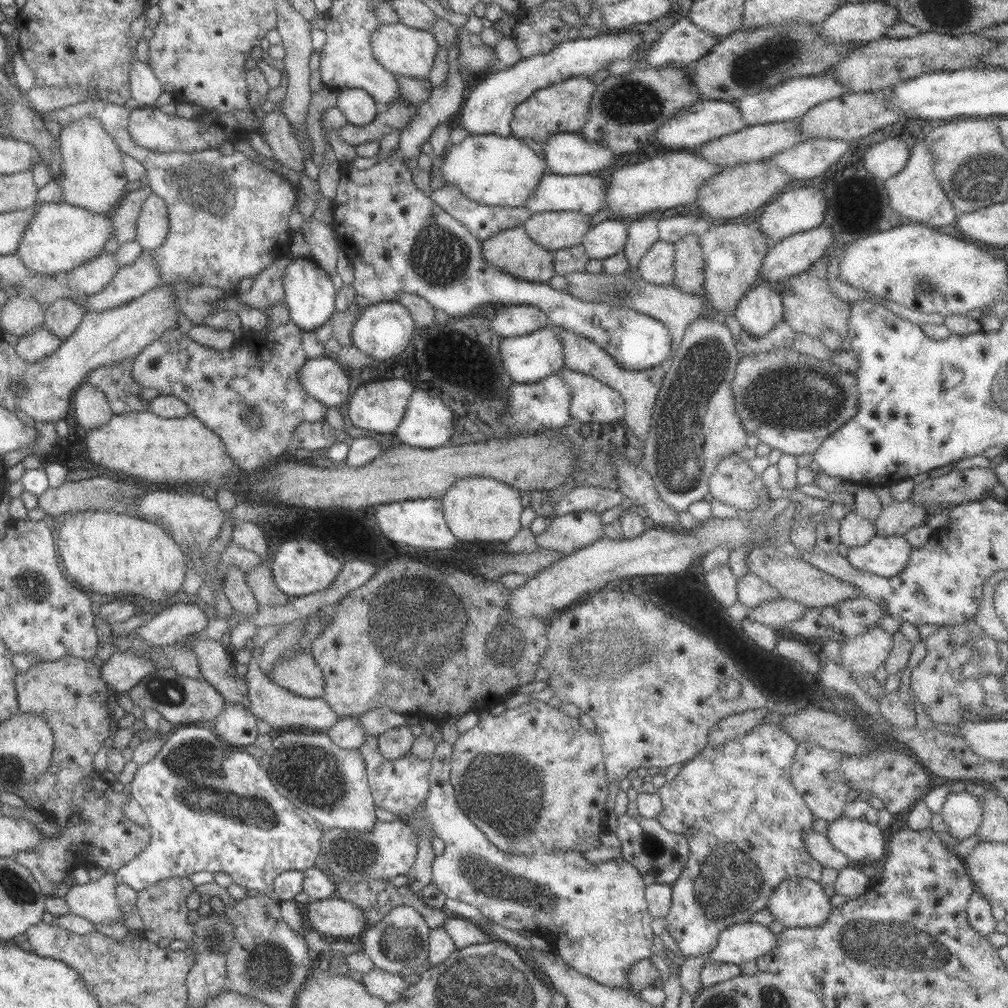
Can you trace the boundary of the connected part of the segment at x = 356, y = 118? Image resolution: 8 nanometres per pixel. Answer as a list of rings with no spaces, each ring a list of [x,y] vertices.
[[[360,88],[340,89],[336,107],[341,111],[348,124],[369,124],[377,116],[375,101]]]

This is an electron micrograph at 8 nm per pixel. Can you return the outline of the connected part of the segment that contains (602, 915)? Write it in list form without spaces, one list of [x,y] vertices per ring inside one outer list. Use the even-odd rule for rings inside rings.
[[[442,743],[436,744],[435,751],[432,754],[432,757],[430,758],[430,769],[429,769],[429,774],[428,774],[428,779],[429,779],[429,784],[430,784],[429,794],[427,795],[427,798],[424,800],[424,807],[422,808],[422,815],[420,816],[420,819],[414,824],[414,830],[416,830],[416,832],[420,832],[420,830],[424,830],[424,828],[428,828],[428,830],[430,830],[430,836],[433,836],[433,838],[431,838],[431,840],[429,840],[429,841],[433,841],[435,844],[438,845],[438,852],[433,857],[433,860],[431,861],[431,864],[430,864],[430,869],[432,871],[431,883],[433,885],[435,885],[438,888],[438,890],[441,891],[446,896],[446,898],[459,900],[459,902],[465,902],[465,904],[470,904],[471,906],[477,908],[477,910],[479,910],[479,912],[483,916],[485,916],[485,918],[490,920],[490,922],[499,924],[499,926],[503,926],[503,928],[508,928],[509,930],[514,930],[515,932],[519,932],[519,930],[528,930],[532,934],[542,937],[549,943],[549,945],[551,946],[552,952],[555,952],[557,957],[561,957],[561,960],[564,960],[565,964],[568,964],[572,969],[581,973],[583,976],[587,976],[587,978],[590,978],[591,980],[594,980],[595,982],[598,982],[599,984],[602,984],[603,986],[607,986],[609,988],[622,988],[623,990],[631,991],[631,993],[637,993],[637,992],[633,992],[633,990],[630,990],[630,984],[628,983],[627,973],[629,972],[630,966],[632,964],[635,964],[635,962],[637,962],[638,960],[643,960],[643,959],[648,958],[649,954],[652,952],[651,948],[652,948],[652,945],[653,945],[654,939],[655,939],[655,936],[651,931],[651,927],[649,926],[649,924],[651,924],[651,920],[653,917],[649,914],[649,911],[647,908],[647,903],[646,903],[646,900],[644,899],[645,885],[643,884],[641,874],[639,874],[639,872],[637,872],[637,870],[635,870],[636,868],[629,861],[626,861],[621,856],[606,860],[605,862],[592,863],[592,862],[589,862],[589,859],[586,859],[580,852],[577,852],[574,850],[569,850],[569,849],[564,849],[564,848],[553,849],[553,846],[548,847],[548,845],[546,845],[545,847],[543,847],[541,845],[541,848],[537,849],[537,851],[535,851],[533,854],[531,854],[529,856],[527,856],[526,854],[523,854],[523,853],[506,853],[506,852],[503,852],[501,849],[498,849],[497,847],[493,846],[493,844],[491,844],[487,840],[487,837],[481,832],[481,830],[479,830],[469,820],[469,817],[465,816],[465,813],[459,808],[459,805],[457,804],[457,800],[455,800],[455,793],[449,782],[449,775],[450,775],[449,763],[450,763],[451,755],[452,755],[451,750],[452,750],[452,748],[447,746],[447,744],[442,744]]]

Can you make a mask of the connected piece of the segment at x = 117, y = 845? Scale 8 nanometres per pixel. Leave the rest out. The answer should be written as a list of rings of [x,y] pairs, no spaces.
[[[62,656],[55,661],[41,661],[37,666],[31,665],[25,673],[19,673],[13,678],[13,686],[18,700],[20,713],[31,713],[41,716],[48,724],[53,736],[53,754],[50,765],[44,773],[28,784],[13,785],[9,792],[20,796],[26,803],[33,805],[36,810],[51,812],[59,835],[54,838],[44,838],[35,846],[22,850],[12,857],[21,866],[29,870],[37,882],[41,894],[45,898],[55,894],[61,881],[69,874],[72,866],[79,866],[83,856],[89,852],[91,864],[102,868],[105,873],[114,873],[120,866],[133,860],[145,850],[150,843],[150,832],[142,826],[124,817],[122,806],[128,801],[129,795],[117,793],[100,773],[93,769],[93,755],[104,746],[104,740],[109,736],[115,724],[111,706],[112,693],[100,678],[100,670],[91,663],[76,657]]]

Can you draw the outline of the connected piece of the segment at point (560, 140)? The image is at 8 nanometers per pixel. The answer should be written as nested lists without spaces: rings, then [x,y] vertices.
[[[558,133],[557,135],[553,135],[549,137],[549,139],[547,139],[547,143],[542,144],[542,148],[543,150],[542,150],[541,160],[543,160],[543,162],[545,162],[545,164],[547,165],[548,168],[547,172],[552,174],[557,174],[559,176],[591,175],[593,174],[593,172],[601,172],[601,170],[607,170],[607,168],[611,168],[611,166],[613,166],[613,160],[615,160],[617,156],[621,156],[621,155],[613,154],[613,152],[609,152],[609,148],[603,148],[603,146],[599,146],[599,144],[596,144],[596,142],[589,142],[589,140],[585,140],[583,136],[581,136],[580,134],[578,135],[577,133]]]

